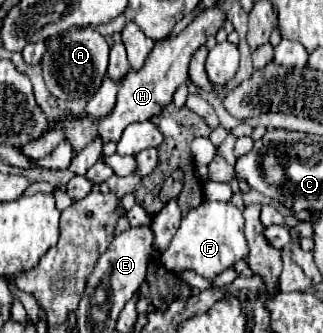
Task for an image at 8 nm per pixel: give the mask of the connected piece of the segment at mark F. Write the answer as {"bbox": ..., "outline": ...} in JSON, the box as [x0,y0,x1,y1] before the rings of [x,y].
{"bbox":[160,201,248,279],"outline":[[[204,201],[200,207],[192,209],[184,219],[180,229],[176,231],[170,247],[160,253],[160,261],[170,271],[192,269],[198,275],[212,279],[224,269],[232,267],[240,259],[248,255],[248,245],[244,237],[244,217],[242,211],[234,203],[220,201]]]}

